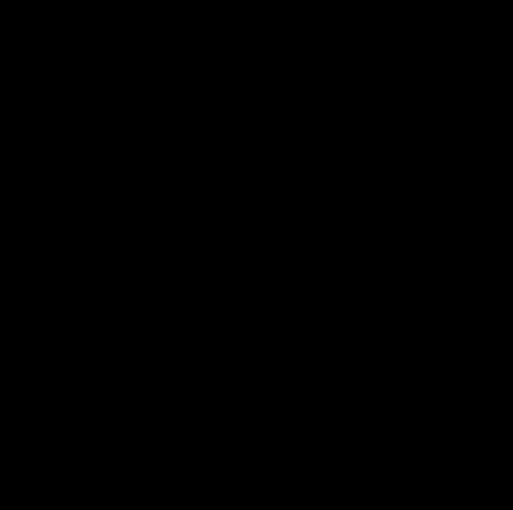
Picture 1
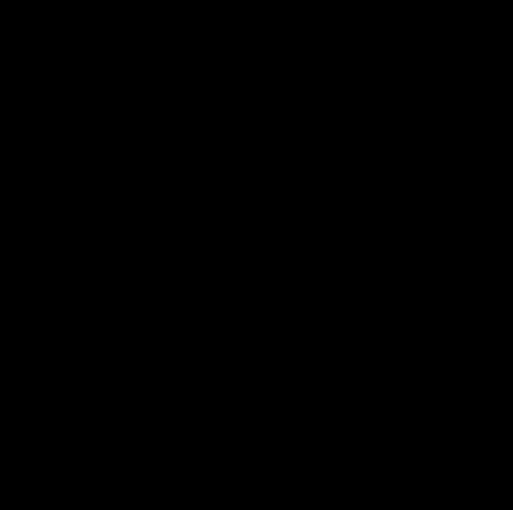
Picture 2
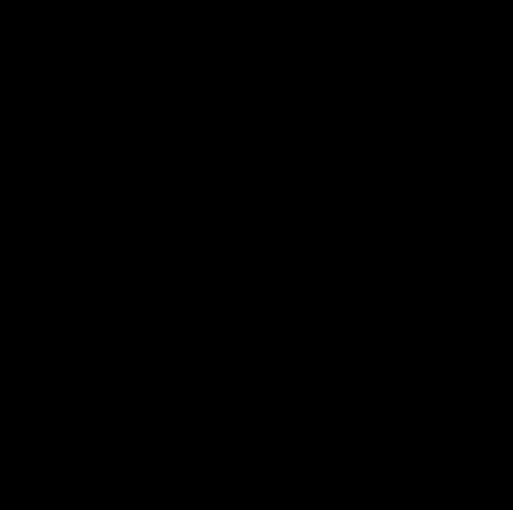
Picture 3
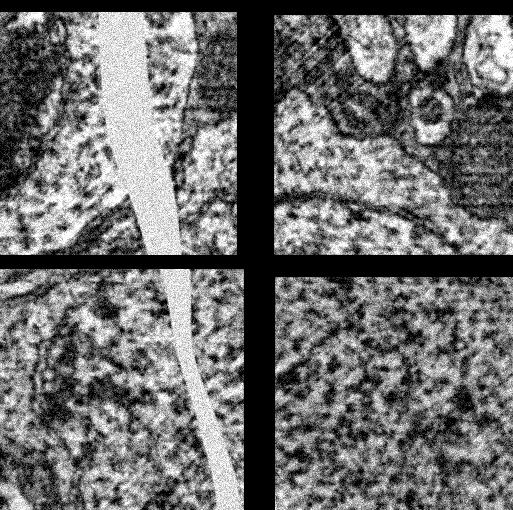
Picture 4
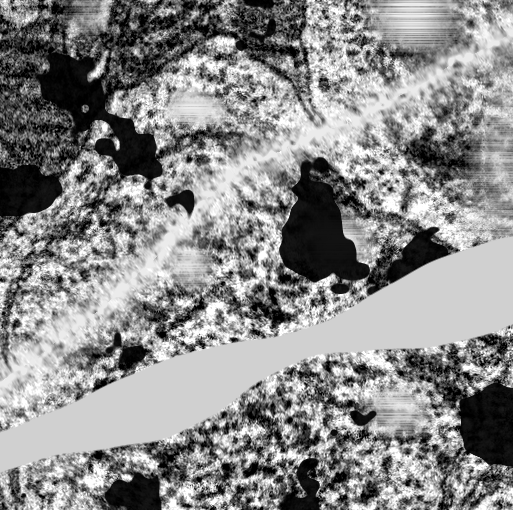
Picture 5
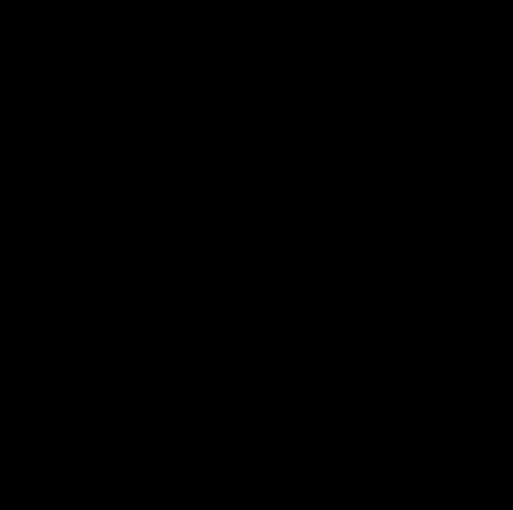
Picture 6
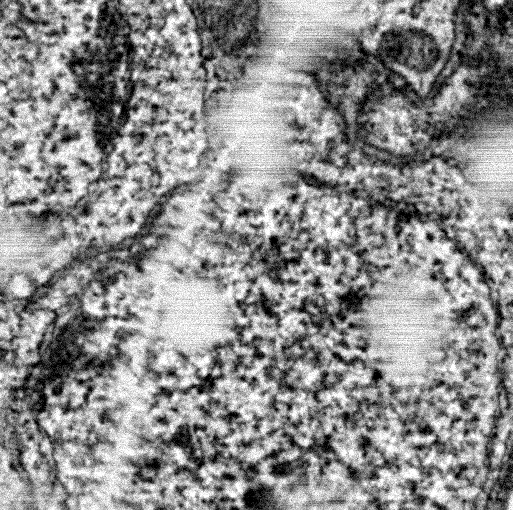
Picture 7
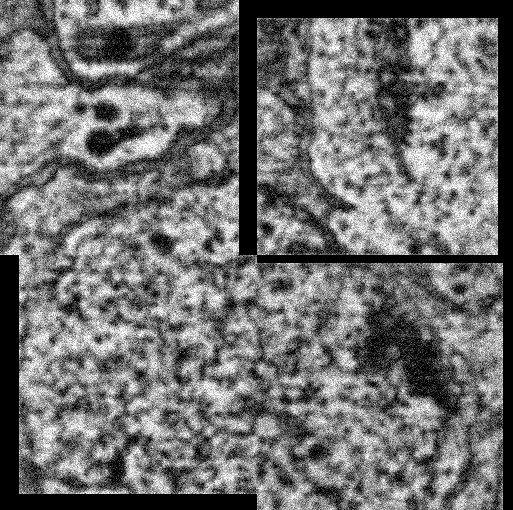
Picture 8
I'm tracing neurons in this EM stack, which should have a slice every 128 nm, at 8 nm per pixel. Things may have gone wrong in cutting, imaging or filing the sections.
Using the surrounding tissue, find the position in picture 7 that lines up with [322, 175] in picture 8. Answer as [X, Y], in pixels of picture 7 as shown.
[190, 174]

